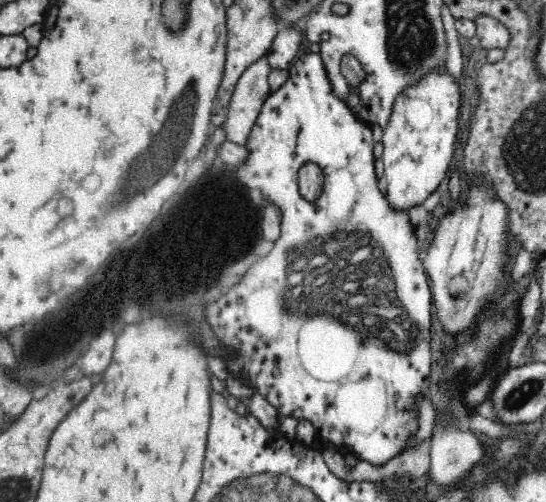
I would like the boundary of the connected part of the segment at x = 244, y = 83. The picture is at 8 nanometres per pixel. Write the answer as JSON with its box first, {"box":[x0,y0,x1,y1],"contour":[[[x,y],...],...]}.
{"box":[225,55,271,143],"contour":[[[265,55],[247,67],[238,79],[225,121],[229,141],[247,143],[255,126],[255,119],[258,119],[262,105],[271,93],[268,83],[271,67]]]}

